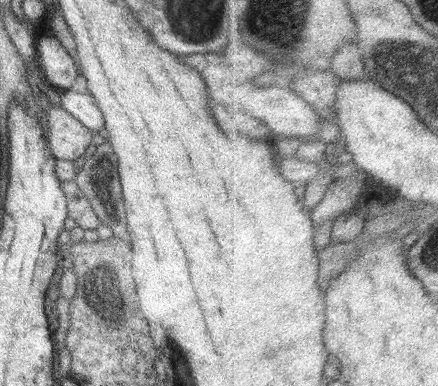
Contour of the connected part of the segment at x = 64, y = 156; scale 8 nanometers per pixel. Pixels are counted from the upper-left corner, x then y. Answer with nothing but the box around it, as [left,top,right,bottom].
[46,104,95,161]

